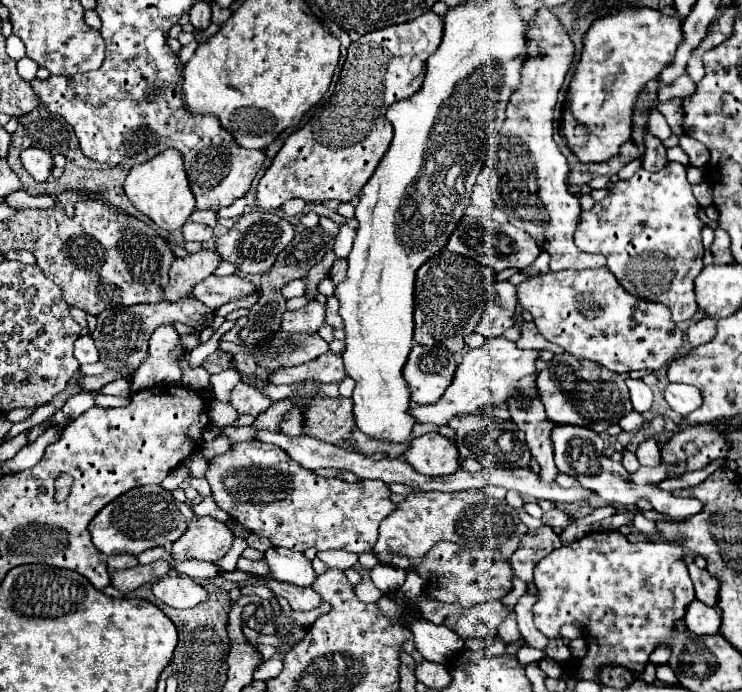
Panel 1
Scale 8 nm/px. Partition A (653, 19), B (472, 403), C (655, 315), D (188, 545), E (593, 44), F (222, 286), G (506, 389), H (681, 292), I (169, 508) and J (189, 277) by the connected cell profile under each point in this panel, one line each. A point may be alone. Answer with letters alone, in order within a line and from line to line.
A E
B G
C
D
F
H
I
J

